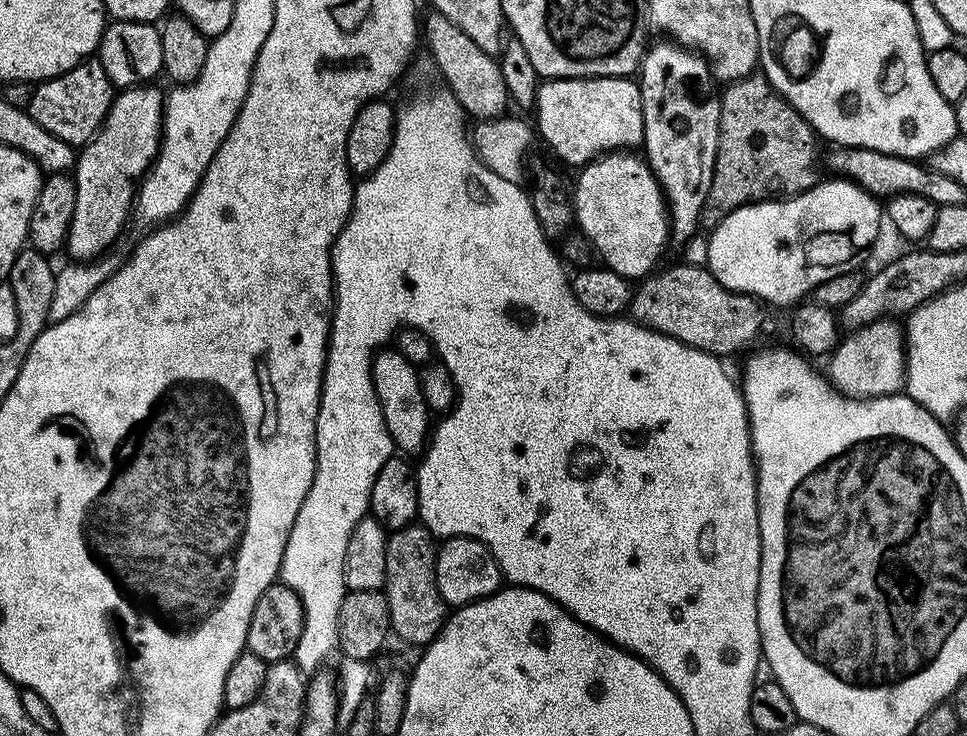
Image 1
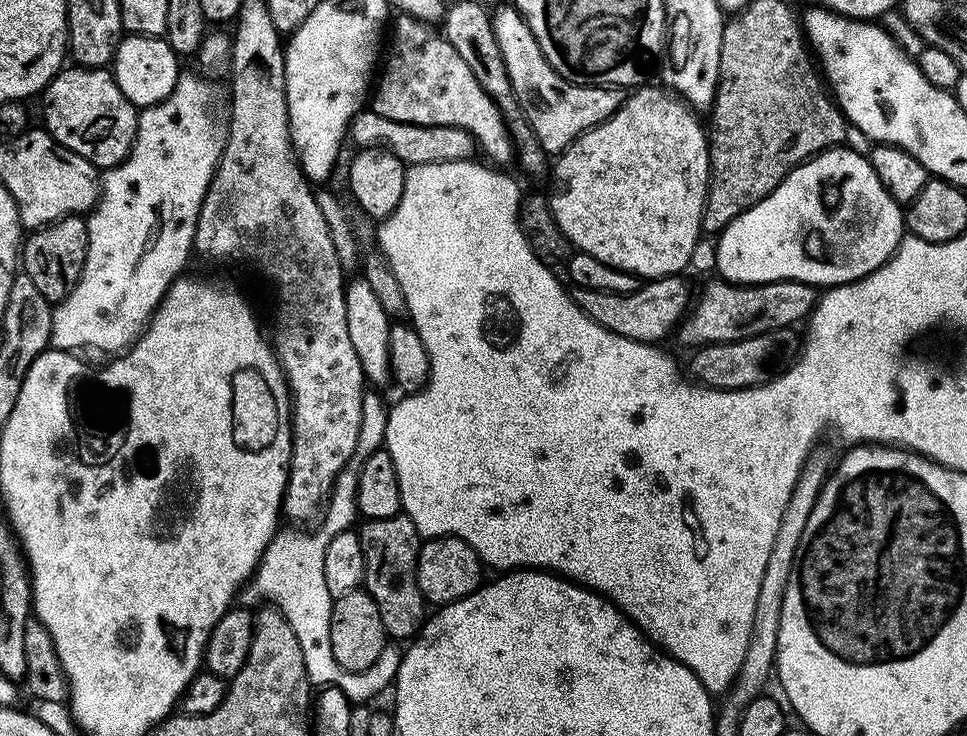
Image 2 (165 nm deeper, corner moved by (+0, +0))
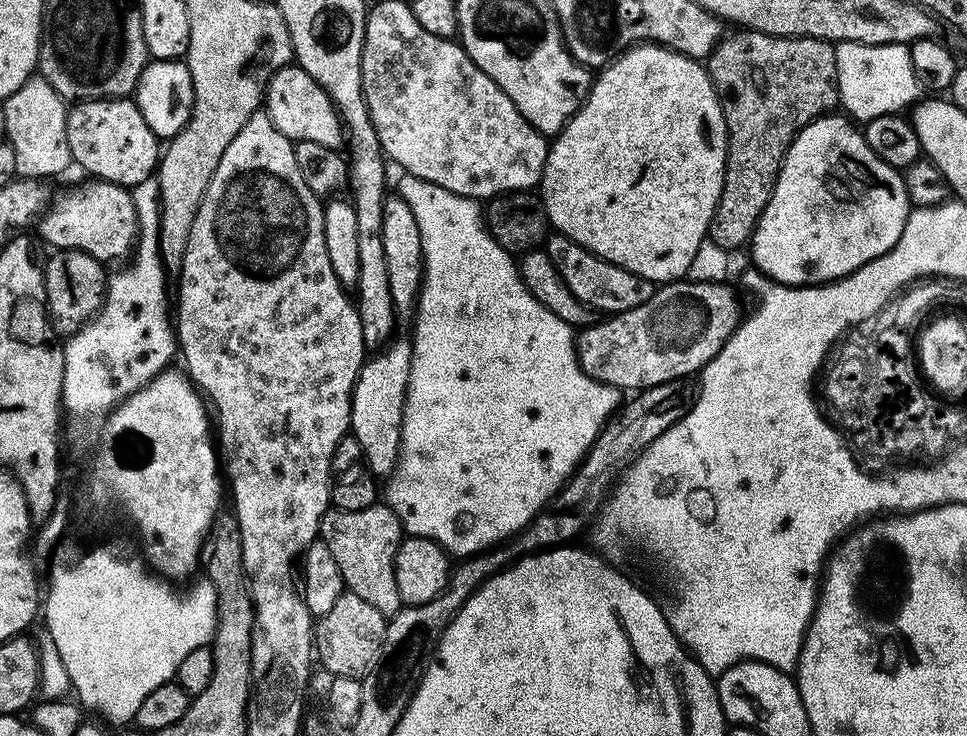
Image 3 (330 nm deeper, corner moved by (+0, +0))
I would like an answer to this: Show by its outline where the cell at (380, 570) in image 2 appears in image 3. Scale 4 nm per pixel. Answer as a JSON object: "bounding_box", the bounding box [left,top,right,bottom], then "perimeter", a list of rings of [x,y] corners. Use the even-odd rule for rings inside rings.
{"bounding_box":[320,502,406,618],"perimeter":[[[377,502],[366,506],[366,510],[329,510],[320,523],[320,536],[340,566],[347,591],[370,602],[370,606],[386,618],[402,607],[396,577],[396,555],[406,533],[394,509],[387,503]]]}

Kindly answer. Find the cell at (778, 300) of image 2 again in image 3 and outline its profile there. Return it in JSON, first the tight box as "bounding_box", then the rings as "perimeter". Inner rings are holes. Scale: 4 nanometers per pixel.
{"bounding_box":[575,278,741,390],"perimeter":[[[687,278],[659,285],[646,302],[587,325],[575,337],[576,357],[584,372],[617,390],[643,390],[671,380],[695,377],[720,353],[722,346],[726,346],[741,322],[740,300],[730,285],[728,282],[715,284]]]}

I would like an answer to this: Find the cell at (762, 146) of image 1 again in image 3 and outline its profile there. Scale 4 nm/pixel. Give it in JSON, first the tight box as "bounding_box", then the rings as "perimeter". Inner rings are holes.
{"bounding_box":[706,30,838,254],"perimeter":[[[751,30],[737,31],[737,36],[725,35],[712,51],[711,56],[707,57],[706,67],[708,75],[712,78],[712,83],[716,85],[716,94],[723,101],[724,117],[726,118],[726,126],[728,127],[728,165],[724,171],[724,185],[722,186],[722,194],[720,201],[716,207],[714,218],[708,227],[707,239],[713,240],[718,246],[722,246],[722,250],[726,250],[730,254],[735,253],[735,248],[740,248],[749,243],[752,238],[752,231],[756,229],[756,223],[760,220],[760,216],[764,213],[764,208],[768,204],[768,200],[772,196],[772,187],[776,185],[776,178],[780,174],[780,166],[784,162],[784,156],[788,152],[792,139],[804,129],[811,120],[817,120],[819,116],[831,113],[832,107],[838,104],[838,89],[836,87],[836,50],[829,41],[819,40],[818,38],[810,38],[809,36],[767,36],[761,32],[753,32]]]}

